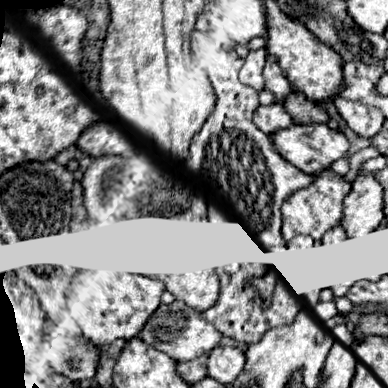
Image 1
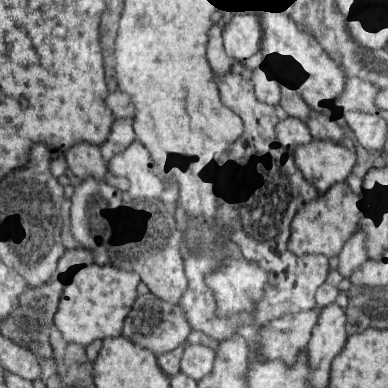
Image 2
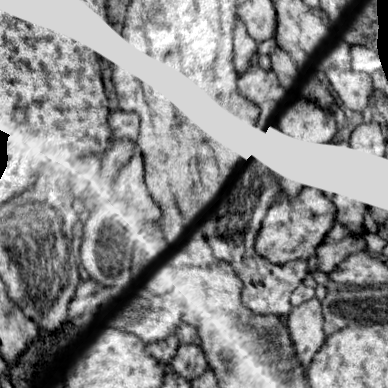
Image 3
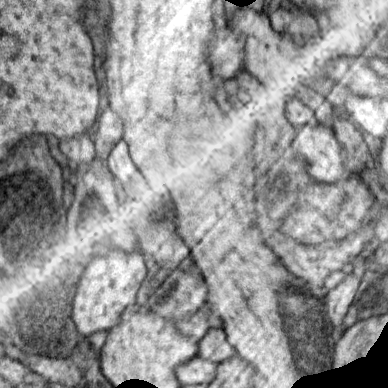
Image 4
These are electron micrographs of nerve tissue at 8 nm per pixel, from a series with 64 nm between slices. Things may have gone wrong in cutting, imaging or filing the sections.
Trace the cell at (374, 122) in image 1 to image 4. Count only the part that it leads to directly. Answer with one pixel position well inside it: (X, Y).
(372, 113)

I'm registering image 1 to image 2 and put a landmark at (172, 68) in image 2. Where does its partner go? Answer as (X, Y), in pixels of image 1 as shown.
(159, 72)

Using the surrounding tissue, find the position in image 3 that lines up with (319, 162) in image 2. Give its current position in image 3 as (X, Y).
(305, 126)

